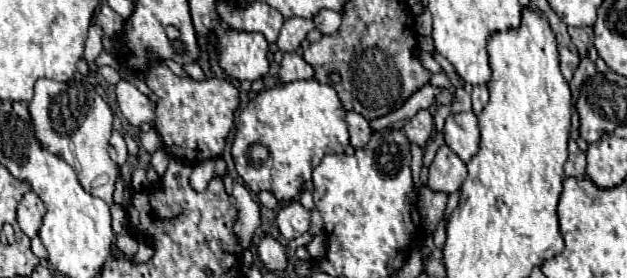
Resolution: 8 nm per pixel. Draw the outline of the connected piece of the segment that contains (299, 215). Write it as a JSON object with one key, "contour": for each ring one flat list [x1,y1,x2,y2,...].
{"contour":[[291,201,279,209,277,225,287,241,297,239,309,229,309,211,299,201]]}

